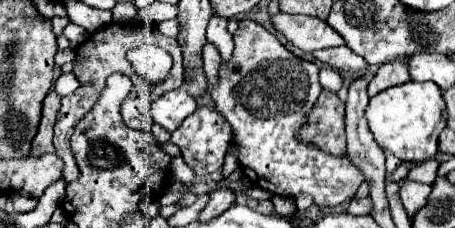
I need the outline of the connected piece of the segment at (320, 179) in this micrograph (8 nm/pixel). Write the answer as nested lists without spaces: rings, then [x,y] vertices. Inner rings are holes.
[[[243,19],[239,23],[233,39],[233,59],[221,65],[219,85],[211,91],[211,97],[219,113],[233,127],[233,141],[239,145],[239,163],[243,173],[255,187],[261,187],[273,195],[277,193],[281,197],[297,197],[299,193],[307,193],[319,207],[337,207],[353,199],[359,185],[363,183],[363,171],[353,161],[349,161],[349,155],[343,153],[341,157],[333,157],[331,153],[325,153],[315,145],[305,145],[297,137],[297,133],[307,125],[307,115],[323,89],[319,83],[319,67],[293,55],[279,43],[273,33],[251,19]]]

